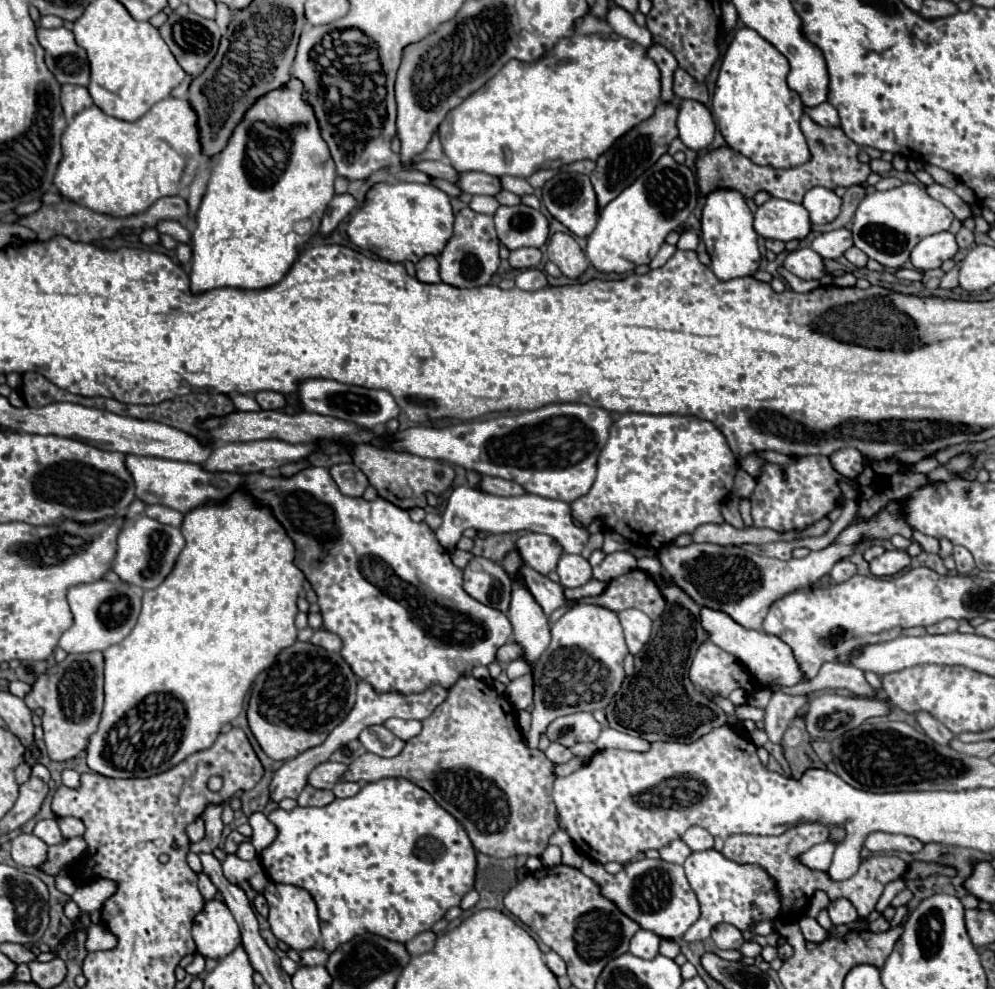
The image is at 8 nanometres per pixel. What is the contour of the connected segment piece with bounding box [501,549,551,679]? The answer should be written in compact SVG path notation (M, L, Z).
M511 549L511 551L505 555L505 559L501 561L501 565L503 565L503 569L509 573L511 583L513 583L511 605L509 605L509 611L507 611L507 617L509 617L511 625L513 625L513 641L523 649L523 657L519 657L519 659L515 659L515 661L509 661L507 667L505 667L505 671L507 671L507 677L509 677L509 679L517 679L517 677L527 675L527 673L533 671L535 661L541 657L541 653L547 649L547 645L549 645L549 641L551 641L551 631L549 631L549 621L547 621L543 609L537 605L537 601L533 599L533 595L529 593L529 589L527 589L527 587L521 583L521 579L519 579L519 571L521 571L521 567L523 567L523 559L521 559L519 551L517 551L517 549Z

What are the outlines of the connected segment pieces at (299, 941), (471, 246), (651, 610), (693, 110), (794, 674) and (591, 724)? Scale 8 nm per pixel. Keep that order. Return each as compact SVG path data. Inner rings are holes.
M269 883L267 889L263 891L267 903L269 903L269 925L273 935L287 943L295 951L305 951L315 947L319 939L319 919L317 919L317 907L313 897L295 885L279 885L279 883Z
M463 207L455 215L453 237L447 241L439 257L441 281L455 287L479 287L491 281L497 267L499 267L499 239L493 227L493 217Z
M633 569L627 575L615 577L597 597L583 597L577 603L593 603L615 613L623 609L641 609L651 619L657 619L665 609L665 597L649 573Z
M679 101L679 139L685 147L701 151L713 143L715 119L711 111L697 101Z
M705 607L701 611L701 621L703 621L703 629L709 633L709 639L723 651L731 653L757 681L773 685L773 687L793 687L797 683L807 681L805 673L801 671L793 655L793 649L787 643L783 643L777 635L741 629L741 625L737 625L731 617L725 617L725 613L717 613Z
M573 713L557 717L553 723L549 723L545 731L551 743L561 743L565 747L573 747L579 741L595 741L597 733L601 733L601 725L591 713Z

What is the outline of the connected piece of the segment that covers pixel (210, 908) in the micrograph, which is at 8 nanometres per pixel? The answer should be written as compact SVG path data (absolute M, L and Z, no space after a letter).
M205 901L203 911L193 921L193 941L197 953L209 959L227 957L241 943L241 933L225 903Z

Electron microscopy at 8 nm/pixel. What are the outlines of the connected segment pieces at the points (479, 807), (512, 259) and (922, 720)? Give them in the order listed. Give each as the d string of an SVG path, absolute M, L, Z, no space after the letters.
M473 675L461 677L449 691L447 699L435 707L431 717L423 719L423 731L409 739L403 751L395 757L379 757L365 753L349 765L343 781L379 781L385 777L403 777L425 789L445 811L449 811L461 825L465 825L473 847L491 857L535 855L541 857L549 837L559 829L555 819L555 805L551 799L553 789L553 763L539 749L529 749L523 743L521 731L515 723L515 709L509 701L493 691L487 683Z
M521 247L511 251L509 255L509 263L515 269L529 269L529 267L537 267L541 261L541 249L535 247Z
M917 713L915 717L917 717L919 725L923 727L925 735L931 737L931 739L933 739L935 743L939 743L939 745L949 745L949 741L955 737L941 721L937 721L935 717L931 717L929 713Z

